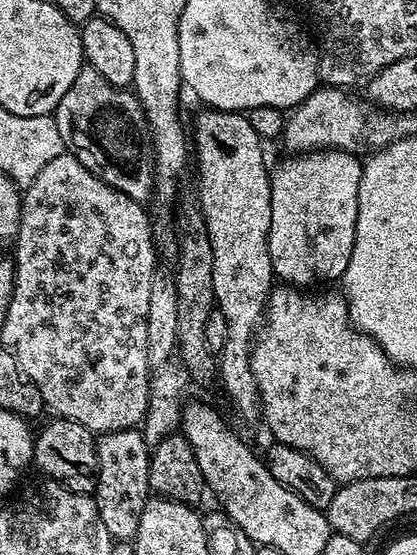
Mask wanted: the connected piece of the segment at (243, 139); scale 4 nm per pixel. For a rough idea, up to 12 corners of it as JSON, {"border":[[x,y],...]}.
{"border":[[248,115],[191,124],[219,388],[257,420],[255,337],[275,287],[271,179]]}

